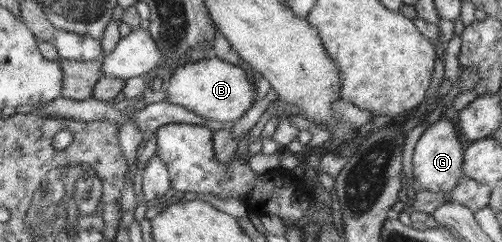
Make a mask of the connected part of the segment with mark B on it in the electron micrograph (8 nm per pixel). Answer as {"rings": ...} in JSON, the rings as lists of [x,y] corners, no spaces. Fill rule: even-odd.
{"rings":[[[209,56],[196,62],[184,63],[171,73],[171,77],[165,82],[164,90],[168,92],[168,99],[164,100],[174,105],[181,105],[186,109],[192,110],[205,119],[214,121],[237,121],[251,109],[253,104],[258,100],[256,89],[248,81],[245,71],[239,65],[225,63],[215,56]]]}

